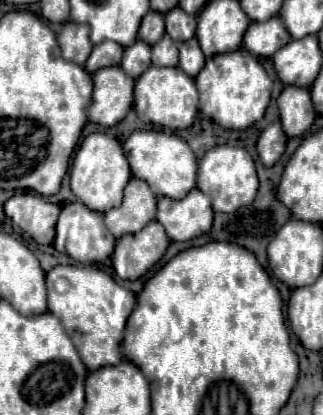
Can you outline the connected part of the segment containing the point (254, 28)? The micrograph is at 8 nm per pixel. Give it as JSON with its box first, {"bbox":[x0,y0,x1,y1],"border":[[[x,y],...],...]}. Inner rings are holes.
{"bbox":[244,17,290,57],"border":[[[272,17],[262,23],[250,23],[246,29],[246,39],[244,39],[244,49],[258,57],[272,57],[278,47],[286,45],[290,41],[290,33],[282,25],[280,17]]]}

